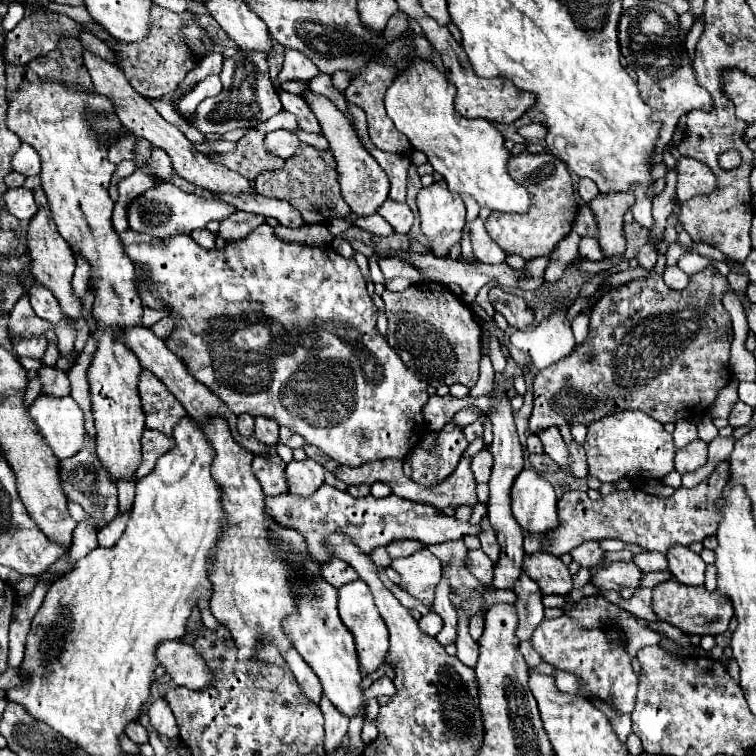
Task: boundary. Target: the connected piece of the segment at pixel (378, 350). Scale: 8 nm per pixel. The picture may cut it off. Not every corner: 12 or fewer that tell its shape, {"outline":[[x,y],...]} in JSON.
{"outline":[[269,224],[125,248],[237,414],[403,460],[427,384],[353,258]]}

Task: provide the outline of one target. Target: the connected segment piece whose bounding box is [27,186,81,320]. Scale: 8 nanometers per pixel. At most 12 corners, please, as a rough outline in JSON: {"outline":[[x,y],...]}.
{"outline":[[43,188],[37,214],[27,226],[33,278],[75,320],[81,300],[73,296],[75,256],[59,236]]}

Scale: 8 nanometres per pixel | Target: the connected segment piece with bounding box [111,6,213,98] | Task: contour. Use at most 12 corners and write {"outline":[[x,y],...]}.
{"outline":[[149,8],[149,34],[111,48],[143,98],[177,90],[213,46],[189,12]]}

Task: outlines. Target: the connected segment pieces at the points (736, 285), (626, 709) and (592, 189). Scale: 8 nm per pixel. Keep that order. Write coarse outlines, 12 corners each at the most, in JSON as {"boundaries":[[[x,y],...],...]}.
{"boundaries":[[[730,272],[726,278],[731,288],[744,291],[750,282],[747,274]],[[563,614],[533,650],[579,694],[631,714],[637,676],[623,642]],[[581,178],[579,194],[583,202],[593,200],[599,188],[593,180]]]}

